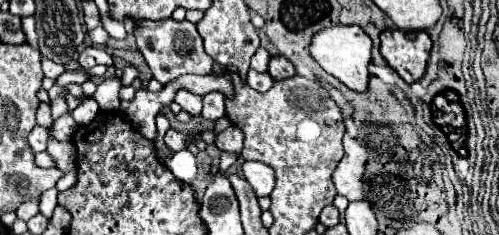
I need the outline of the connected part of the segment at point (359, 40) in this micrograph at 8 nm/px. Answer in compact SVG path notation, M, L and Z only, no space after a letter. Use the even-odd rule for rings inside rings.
M329 26L313 34L309 42L309 54L313 60L331 76L341 80L345 86L349 86L355 92L367 90L367 78L369 78L369 62L371 62L371 38L359 28L359 26Z

